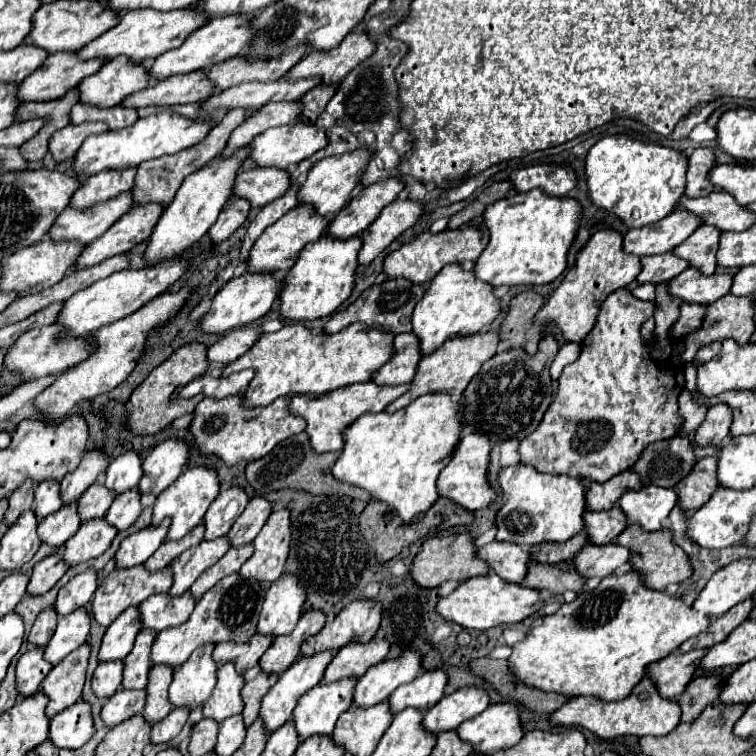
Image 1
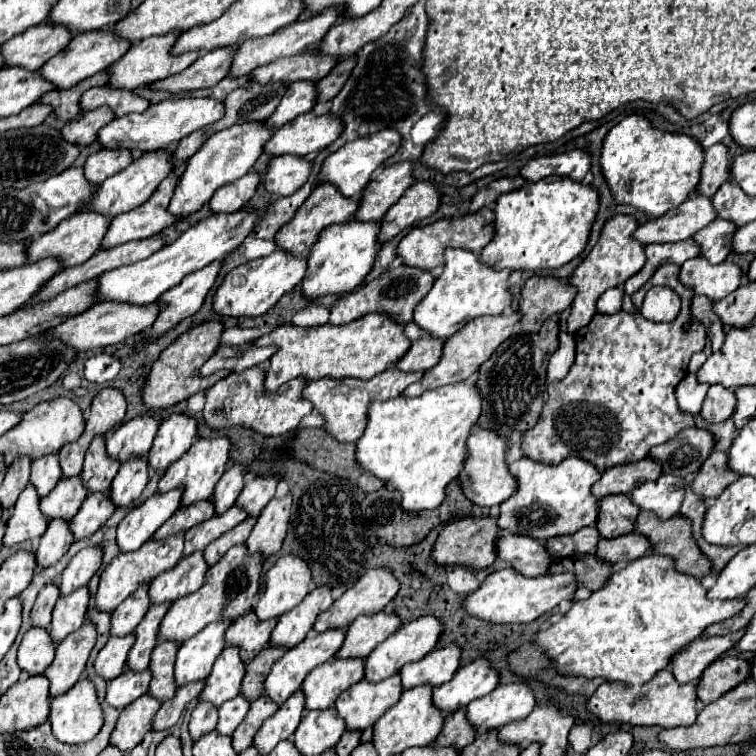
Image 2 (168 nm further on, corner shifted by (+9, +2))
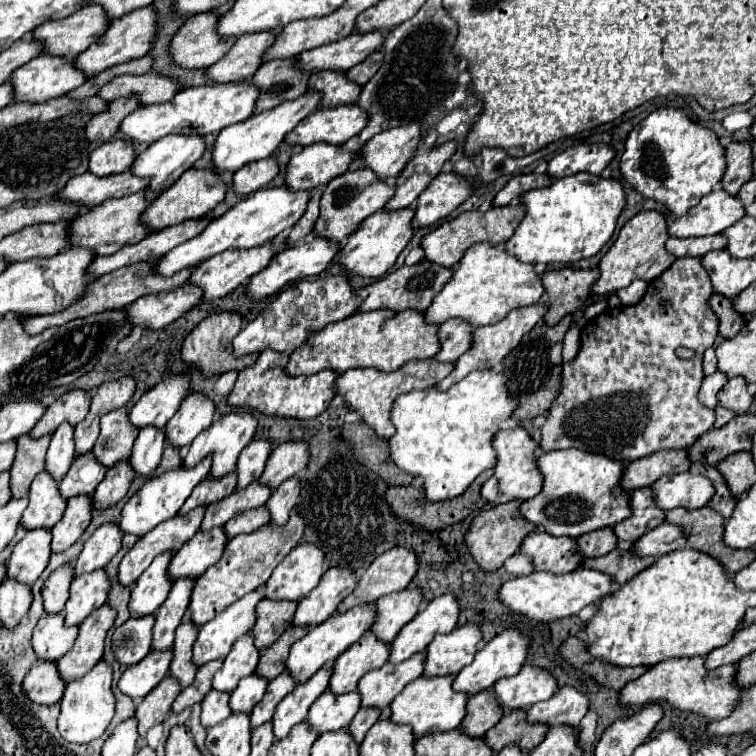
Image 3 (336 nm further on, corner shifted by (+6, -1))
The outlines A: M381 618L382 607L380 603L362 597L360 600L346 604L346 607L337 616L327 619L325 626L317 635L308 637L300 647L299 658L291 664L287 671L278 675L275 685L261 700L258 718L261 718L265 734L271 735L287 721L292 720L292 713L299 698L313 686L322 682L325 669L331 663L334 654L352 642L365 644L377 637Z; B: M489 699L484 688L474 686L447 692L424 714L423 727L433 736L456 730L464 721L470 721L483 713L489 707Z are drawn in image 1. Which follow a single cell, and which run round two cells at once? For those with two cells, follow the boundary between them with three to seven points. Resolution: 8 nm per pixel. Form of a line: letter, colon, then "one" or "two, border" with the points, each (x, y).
A: two, border (333, 654), (325, 650), (310, 656), (299, 657)
B: one

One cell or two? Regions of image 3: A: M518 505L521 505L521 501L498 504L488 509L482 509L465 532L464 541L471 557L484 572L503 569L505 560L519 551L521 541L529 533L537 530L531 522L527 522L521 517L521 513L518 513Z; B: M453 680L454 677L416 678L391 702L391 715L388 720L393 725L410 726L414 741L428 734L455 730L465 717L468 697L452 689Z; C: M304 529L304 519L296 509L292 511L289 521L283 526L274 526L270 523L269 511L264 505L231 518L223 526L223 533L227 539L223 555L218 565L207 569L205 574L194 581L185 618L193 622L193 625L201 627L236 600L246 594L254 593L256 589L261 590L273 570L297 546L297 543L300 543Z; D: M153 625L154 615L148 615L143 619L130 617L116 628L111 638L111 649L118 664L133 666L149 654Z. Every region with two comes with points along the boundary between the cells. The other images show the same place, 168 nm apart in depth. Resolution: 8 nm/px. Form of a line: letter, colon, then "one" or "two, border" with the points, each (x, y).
A: one
B: one
C: two, border (270, 524), (266, 523), (251, 533), (240, 533), (227, 541)
D: one

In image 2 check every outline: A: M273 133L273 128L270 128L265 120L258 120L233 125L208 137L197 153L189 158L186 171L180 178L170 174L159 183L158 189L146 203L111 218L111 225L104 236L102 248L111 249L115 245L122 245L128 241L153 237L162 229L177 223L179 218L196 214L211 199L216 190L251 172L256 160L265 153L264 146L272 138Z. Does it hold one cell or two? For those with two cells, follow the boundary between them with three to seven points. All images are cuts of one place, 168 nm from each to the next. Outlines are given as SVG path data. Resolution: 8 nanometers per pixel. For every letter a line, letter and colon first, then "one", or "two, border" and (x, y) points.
A: two, border (179, 178), (167, 209), (170, 213), (180, 217)

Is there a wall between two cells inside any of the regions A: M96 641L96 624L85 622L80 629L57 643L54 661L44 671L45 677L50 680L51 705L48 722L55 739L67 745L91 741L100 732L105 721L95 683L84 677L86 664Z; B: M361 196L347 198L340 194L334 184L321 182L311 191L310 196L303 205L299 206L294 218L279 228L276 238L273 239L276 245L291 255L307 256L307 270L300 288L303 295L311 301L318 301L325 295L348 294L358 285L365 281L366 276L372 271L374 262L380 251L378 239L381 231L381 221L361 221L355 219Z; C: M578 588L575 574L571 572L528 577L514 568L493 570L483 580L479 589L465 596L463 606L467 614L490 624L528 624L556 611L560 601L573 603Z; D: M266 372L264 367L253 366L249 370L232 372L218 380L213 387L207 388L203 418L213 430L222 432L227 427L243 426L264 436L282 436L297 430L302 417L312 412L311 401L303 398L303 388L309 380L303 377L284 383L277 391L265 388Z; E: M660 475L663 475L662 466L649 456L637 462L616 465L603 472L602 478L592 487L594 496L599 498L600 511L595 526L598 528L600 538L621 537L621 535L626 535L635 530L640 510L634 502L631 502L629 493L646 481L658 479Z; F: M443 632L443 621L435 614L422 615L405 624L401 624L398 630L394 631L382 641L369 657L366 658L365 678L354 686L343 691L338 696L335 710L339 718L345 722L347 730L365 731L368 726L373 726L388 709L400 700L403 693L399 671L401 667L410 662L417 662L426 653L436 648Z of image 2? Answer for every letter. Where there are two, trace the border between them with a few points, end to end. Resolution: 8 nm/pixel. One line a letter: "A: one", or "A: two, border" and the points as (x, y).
A: two, border (83, 677), (68, 690), (51, 698)
B: two, border (354, 216), (341, 222), (329, 224), (318, 236), (308, 255)
C: one
D: one
E: two, border (628, 495), (625, 493), (608, 494), (599, 498)
F: two, border (398, 674), (391, 674), (375, 682), (364, 678)

